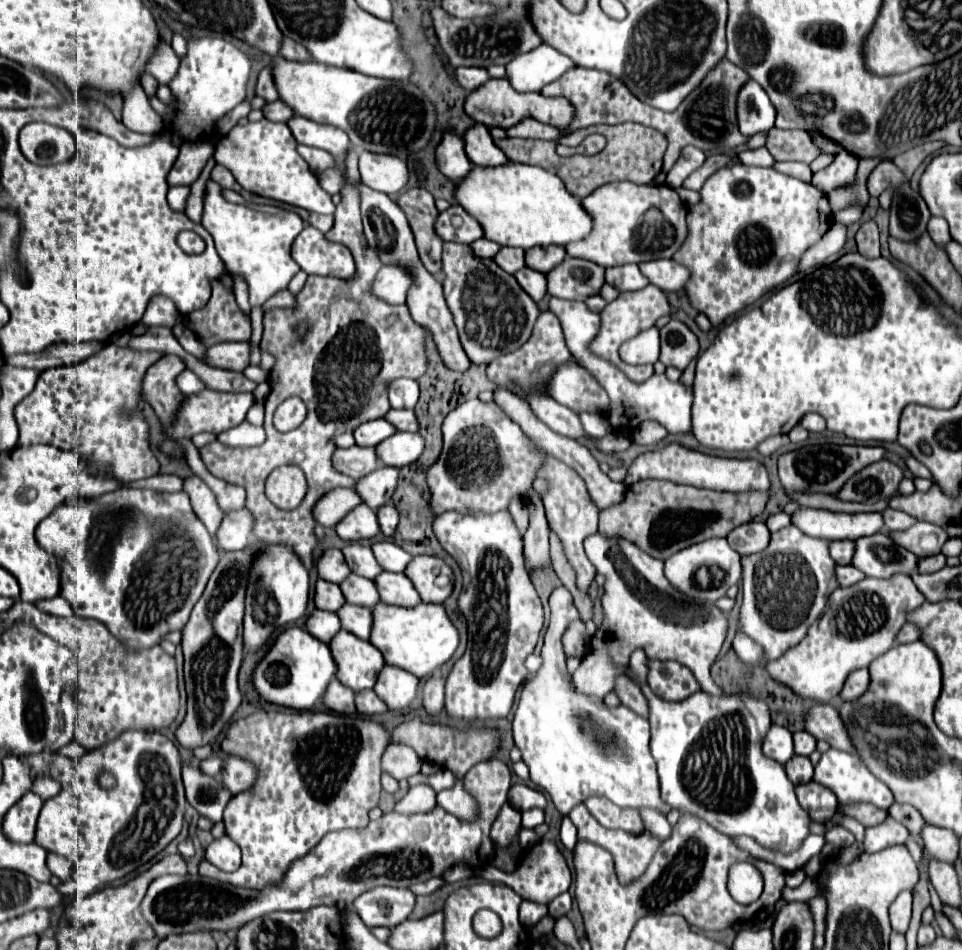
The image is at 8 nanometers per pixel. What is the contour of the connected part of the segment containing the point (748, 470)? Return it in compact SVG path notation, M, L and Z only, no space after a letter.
M670 442L662 448L656 448L652 452L640 454L628 468L628 474L624 478L624 486L630 486L644 478L658 478L658 480L670 480L676 484L690 484L696 488L710 488L710 490L724 490L724 492L744 492L744 490L768 490L770 480L768 472L762 462L754 458L720 458L710 456L698 450L684 448L678 442Z

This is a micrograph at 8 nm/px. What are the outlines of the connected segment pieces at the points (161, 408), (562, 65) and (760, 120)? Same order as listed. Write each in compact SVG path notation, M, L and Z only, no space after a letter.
M164 354L156 364L152 364L140 388L142 404L150 404L158 414L162 424L168 424L176 410L180 408L182 392L176 388L176 376L184 370L184 362L174 354Z
M540 44L536 50L508 62L506 78L516 92L540 92L568 68L574 68L568 56Z
M752 78L740 88L736 100L738 128L742 136L754 136L774 128L774 108L768 94Z

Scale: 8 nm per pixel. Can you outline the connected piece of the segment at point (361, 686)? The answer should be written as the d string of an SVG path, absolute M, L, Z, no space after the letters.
M340 630L328 644L332 658L336 662L336 678L352 688L354 692L374 688L380 666L384 666L382 654L370 642Z

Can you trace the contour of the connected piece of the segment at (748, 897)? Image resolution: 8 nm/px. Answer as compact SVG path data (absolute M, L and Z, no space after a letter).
M752 864L732 866L730 878L728 878L728 890L736 902L752 904L760 897L763 886L763 878L759 877L759 873L752 873Z

